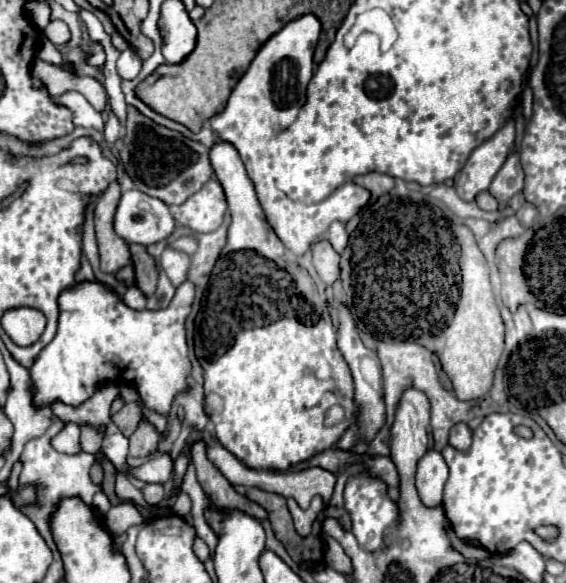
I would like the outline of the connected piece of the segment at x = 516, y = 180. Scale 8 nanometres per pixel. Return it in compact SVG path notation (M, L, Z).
M511 151L509 159L505 159L501 171L495 175L489 191L497 197L499 203L507 203L515 193L523 189L523 171L519 163L519 153Z

